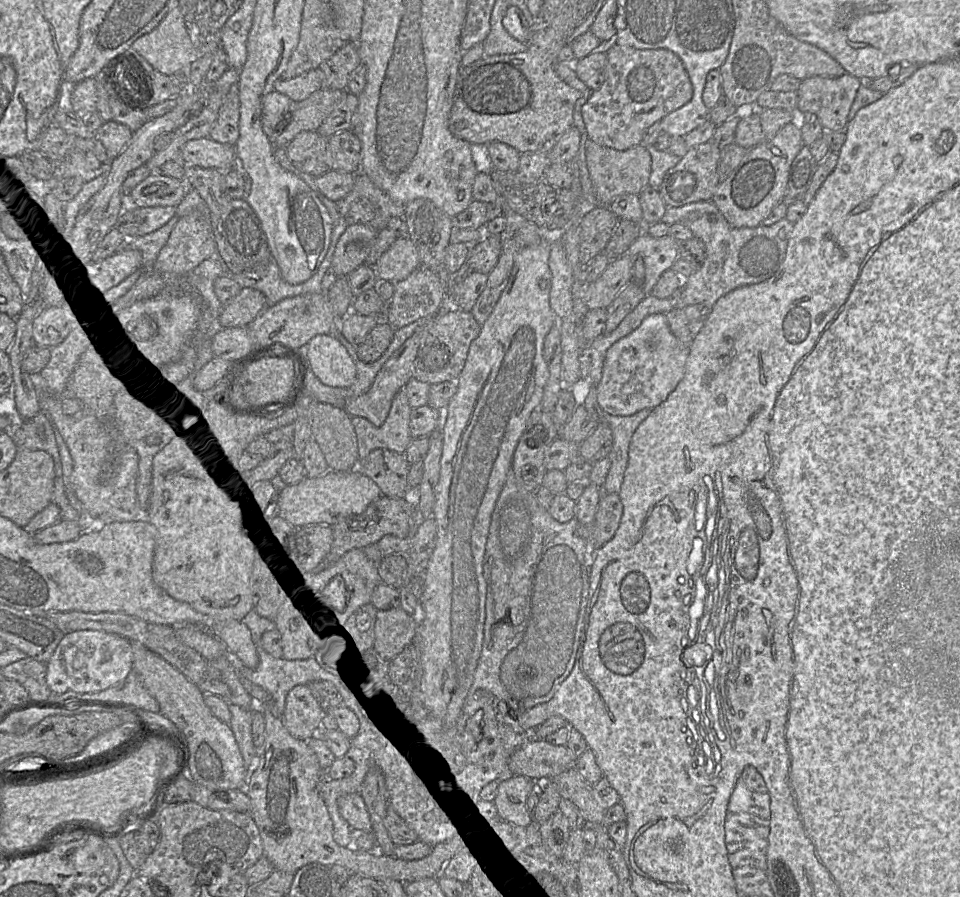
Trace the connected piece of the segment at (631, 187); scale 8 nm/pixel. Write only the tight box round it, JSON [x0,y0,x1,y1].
[586,138,652,207]

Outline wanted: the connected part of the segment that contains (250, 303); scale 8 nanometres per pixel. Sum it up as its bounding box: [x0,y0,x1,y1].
[218,288,266,328]

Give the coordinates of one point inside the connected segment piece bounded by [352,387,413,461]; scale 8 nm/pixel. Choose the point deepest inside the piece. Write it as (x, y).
(394, 434)

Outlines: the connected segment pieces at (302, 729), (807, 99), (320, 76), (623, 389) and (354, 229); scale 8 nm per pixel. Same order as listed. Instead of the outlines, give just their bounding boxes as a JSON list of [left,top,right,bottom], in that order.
[[282,685,326,741],[797,73,861,130],[274,69,324,103],[596,313,690,416],[331,224,378,276]]

